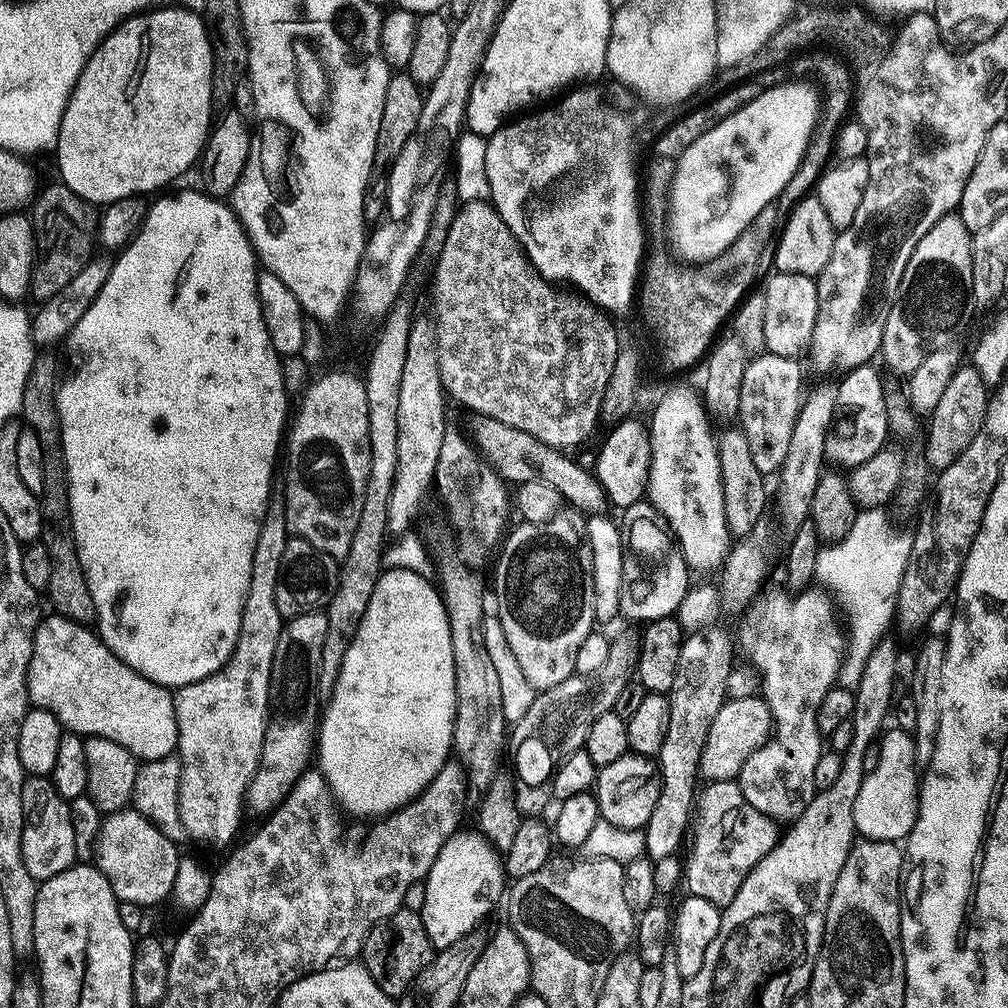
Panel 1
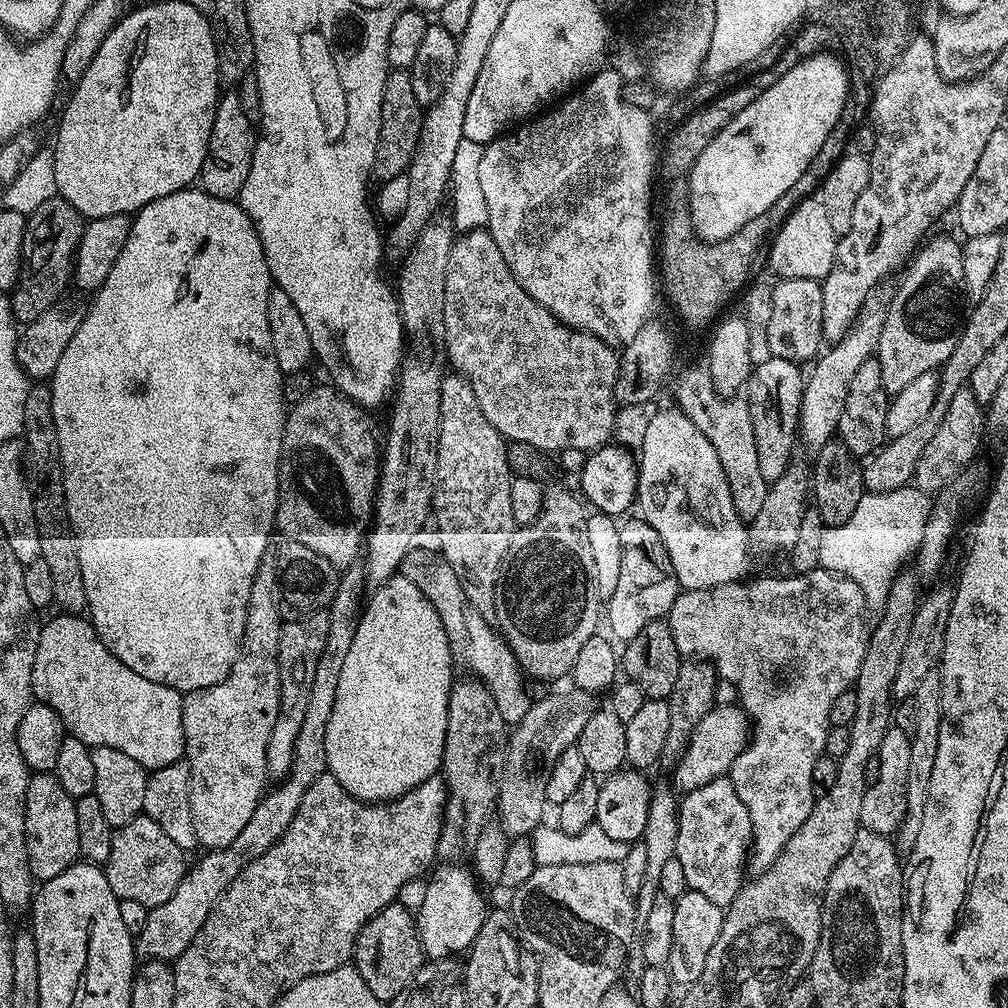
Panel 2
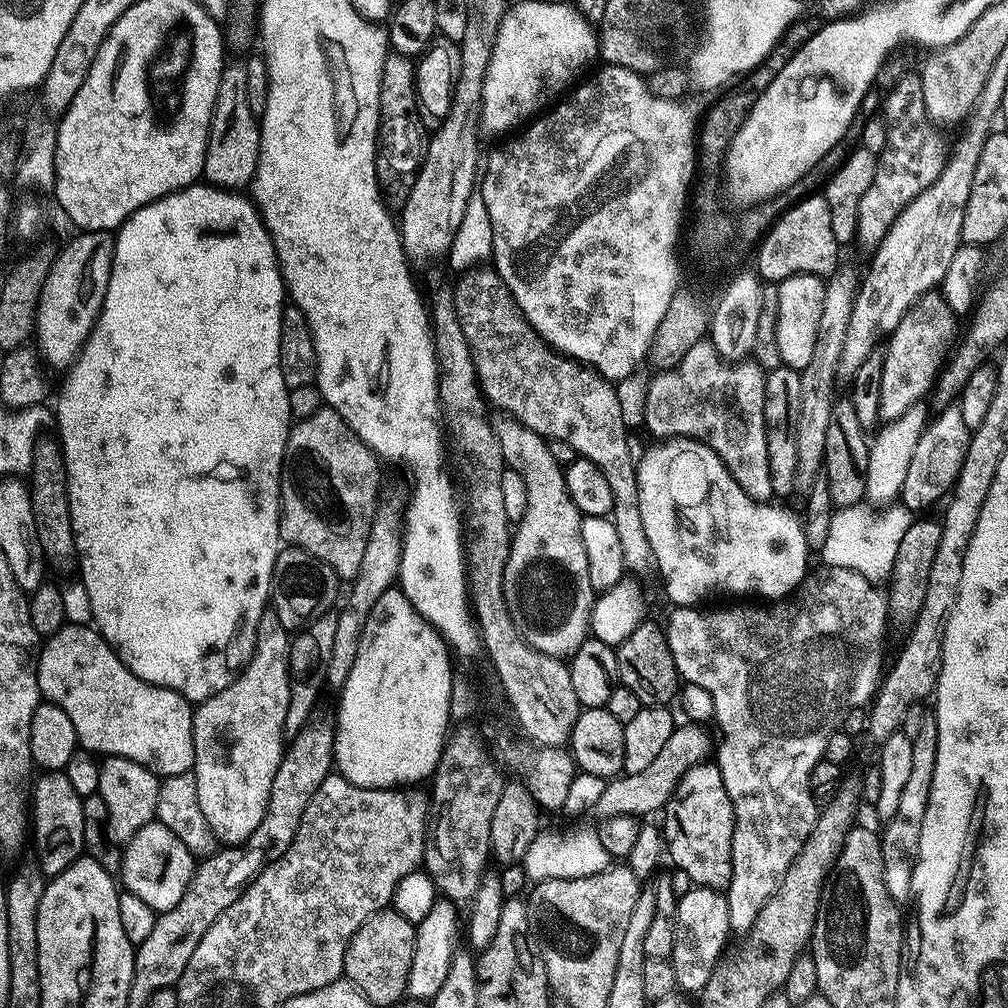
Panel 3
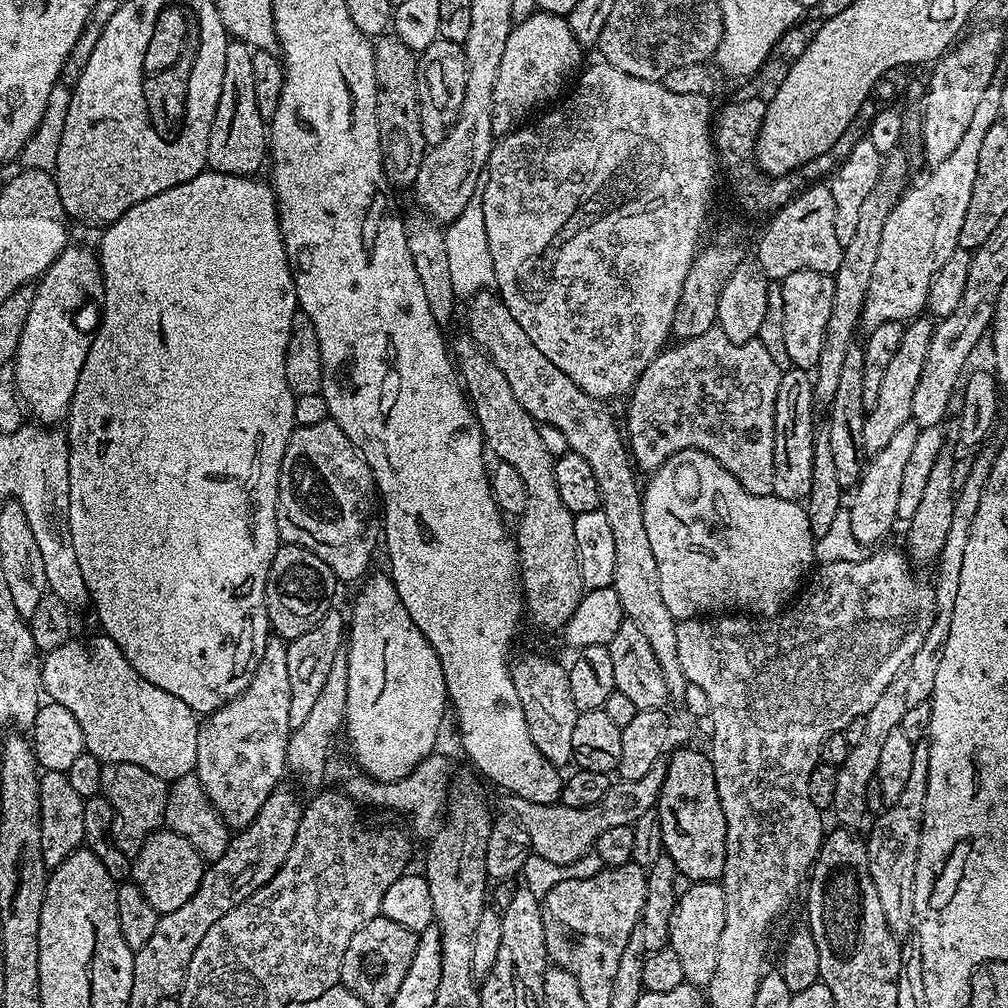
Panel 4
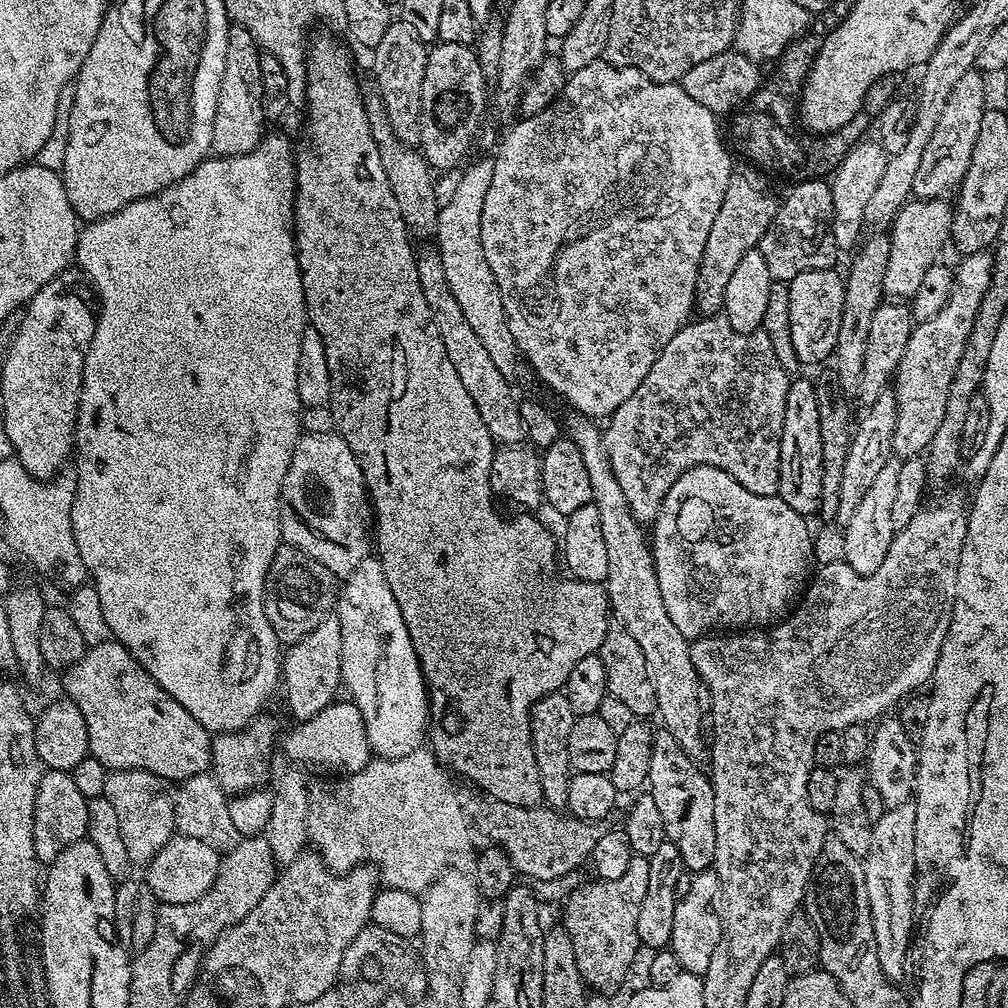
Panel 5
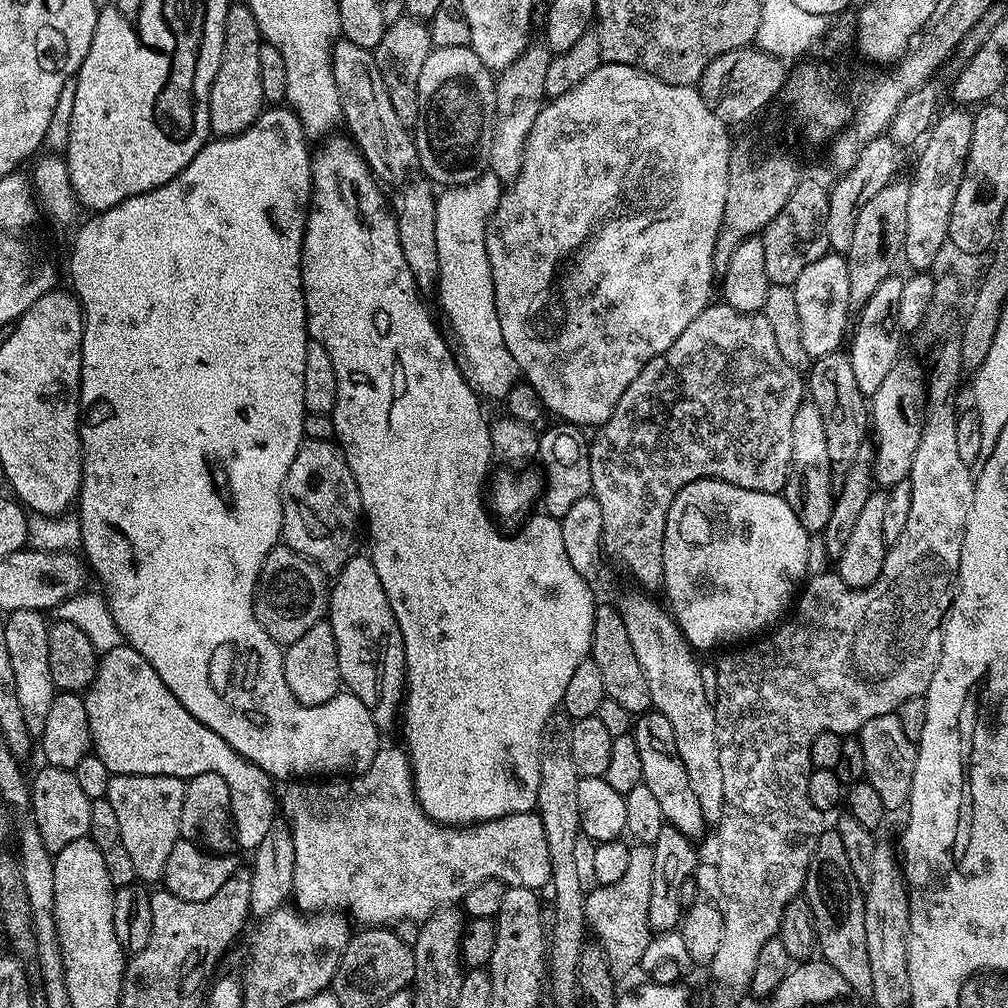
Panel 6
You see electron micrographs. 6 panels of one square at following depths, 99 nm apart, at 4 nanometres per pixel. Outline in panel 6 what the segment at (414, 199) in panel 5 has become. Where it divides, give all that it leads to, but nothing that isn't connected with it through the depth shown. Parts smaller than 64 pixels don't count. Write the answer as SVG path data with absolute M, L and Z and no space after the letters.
M340 38L332 45L332 69L334 82L338 82L343 123L348 123L347 133L360 149L373 176L381 182L393 180L396 186L403 185L418 164L416 142L409 125L398 118L390 94L386 94L386 82L382 82L375 55L367 48Z

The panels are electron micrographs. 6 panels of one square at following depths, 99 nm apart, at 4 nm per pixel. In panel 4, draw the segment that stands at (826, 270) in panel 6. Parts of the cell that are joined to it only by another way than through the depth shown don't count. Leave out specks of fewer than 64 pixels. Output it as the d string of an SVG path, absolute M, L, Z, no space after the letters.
M794 270L794 274L779 281L782 286L782 310L784 311L784 336L786 351L794 368L815 369L818 354L822 354L822 342L826 340L826 322L829 321L834 303L835 282L827 272L818 270Z

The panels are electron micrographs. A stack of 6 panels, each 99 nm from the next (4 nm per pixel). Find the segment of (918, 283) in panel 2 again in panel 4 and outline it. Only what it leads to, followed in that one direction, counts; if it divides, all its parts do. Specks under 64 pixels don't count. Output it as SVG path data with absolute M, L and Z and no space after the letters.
M921 314L915 319L907 321L902 334L902 342L898 342L898 351L894 353L894 359L882 374L882 387L878 390L878 402L874 402L874 406L867 409L864 417L862 446L865 457L876 456L878 450L882 450L890 443L890 438L894 438L897 430L902 430L902 426L913 419L911 406L914 390L917 389L922 368L926 363L926 354L930 348L933 327L933 317L928 314Z

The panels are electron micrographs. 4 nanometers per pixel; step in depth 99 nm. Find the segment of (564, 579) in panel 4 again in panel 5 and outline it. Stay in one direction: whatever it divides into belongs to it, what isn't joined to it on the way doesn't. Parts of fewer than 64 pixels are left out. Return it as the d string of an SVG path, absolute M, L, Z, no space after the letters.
M439 247L419 249L416 252L418 266L418 282L422 282L422 295L426 297L426 306L430 306L430 318L434 318L434 326L438 326L438 338L442 338L442 346L446 346L446 354L454 366L458 378L462 378L462 386L466 386L466 394L474 398L474 406L478 406L478 415L490 430L493 441L497 445L518 444L525 439L525 428L522 413L519 410L520 400L512 389L513 381L494 366L494 358L490 358L482 338L478 338L474 326L466 314L462 314L462 306L458 306L458 298L454 298L454 290L450 290L450 282L446 282L446 270L442 266L442 252Z

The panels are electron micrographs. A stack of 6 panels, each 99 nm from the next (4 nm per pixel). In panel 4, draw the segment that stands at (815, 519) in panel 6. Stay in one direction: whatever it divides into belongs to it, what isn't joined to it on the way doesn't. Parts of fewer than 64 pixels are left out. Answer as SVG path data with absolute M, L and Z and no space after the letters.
M803 368L786 370L780 374L778 398L774 402L774 490L772 495L783 500L807 501L810 478L814 478L814 446L812 408L817 407L812 393L814 380Z

